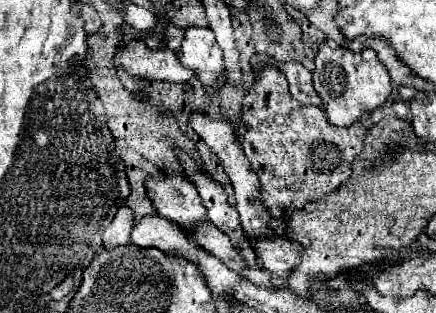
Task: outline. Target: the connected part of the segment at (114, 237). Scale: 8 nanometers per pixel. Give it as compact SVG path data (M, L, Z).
M121 207L113 219L113 223L105 229L103 233L103 247L107 251L119 247L119 245L127 245L129 243L129 235L131 235L131 229L135 225L135 219L133 219L133 211L129 207Z

